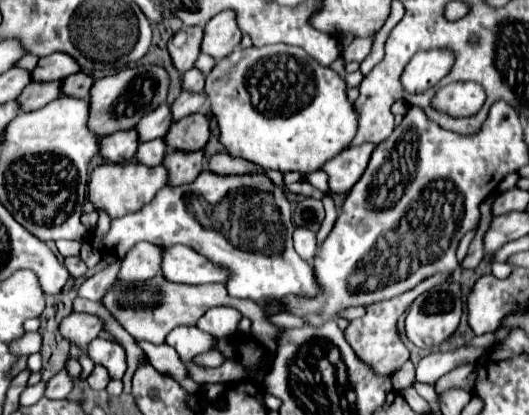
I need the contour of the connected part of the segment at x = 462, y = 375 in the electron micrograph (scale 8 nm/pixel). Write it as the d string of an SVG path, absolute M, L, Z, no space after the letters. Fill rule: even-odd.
M464 365L460 369L452 369L450 373L442 375L436 381L436 393L442 393L450 387L462 387L470 391L470 385L474 385L474 365Z

